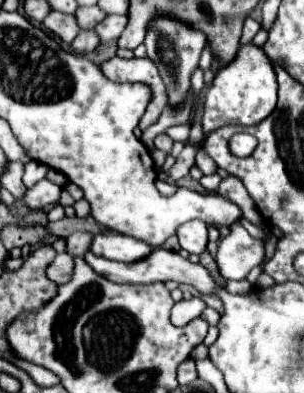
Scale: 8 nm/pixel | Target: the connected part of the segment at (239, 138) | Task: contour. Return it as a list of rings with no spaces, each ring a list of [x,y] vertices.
[[[235,133],[229,141],[229,151],[235,157],[249,157],[257,147],[257,139],[247,133]]]

